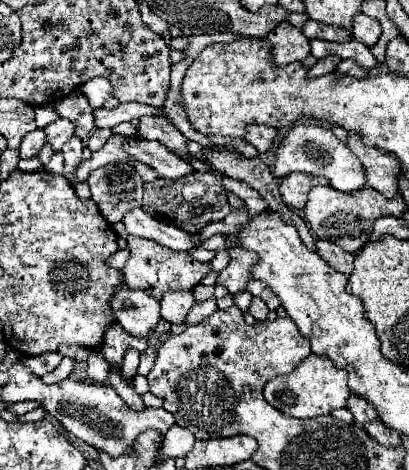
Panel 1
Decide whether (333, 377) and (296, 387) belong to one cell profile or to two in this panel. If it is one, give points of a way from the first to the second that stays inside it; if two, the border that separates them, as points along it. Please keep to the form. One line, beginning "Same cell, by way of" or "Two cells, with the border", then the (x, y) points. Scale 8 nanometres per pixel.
Same cell, by way of (297, 382)

